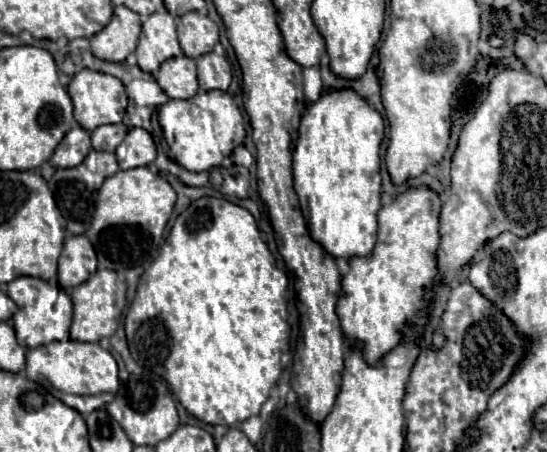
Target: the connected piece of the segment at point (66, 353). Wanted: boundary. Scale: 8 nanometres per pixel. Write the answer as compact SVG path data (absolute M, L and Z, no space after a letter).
M64 340L32 348L26 352L26 376L42 384L48 392L60 398L66 406L76 408L80 414L90 414L96 408L112 402L120 388L114 356L96 342Z

